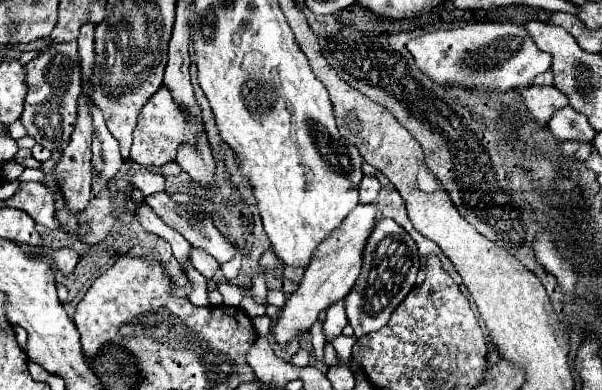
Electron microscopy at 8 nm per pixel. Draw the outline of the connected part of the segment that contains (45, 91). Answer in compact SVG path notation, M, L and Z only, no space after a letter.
M76 41L46 47L24 65L24 71L28 93L20 121L36 143L50 151L62 151L70 141L70 133L76 123L76 99L80 95L80 61L76 57Z

